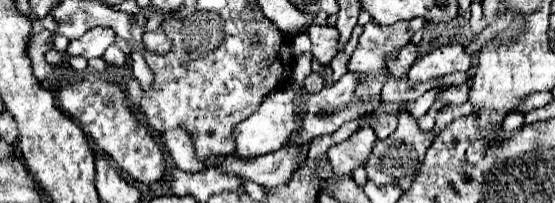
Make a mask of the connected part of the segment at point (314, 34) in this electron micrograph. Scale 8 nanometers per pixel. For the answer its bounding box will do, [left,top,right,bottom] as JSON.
[308,24,338,64]

